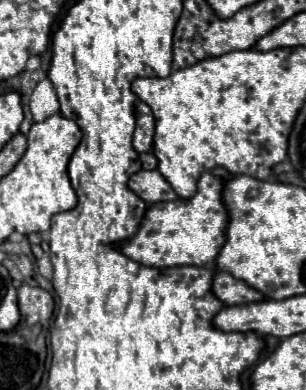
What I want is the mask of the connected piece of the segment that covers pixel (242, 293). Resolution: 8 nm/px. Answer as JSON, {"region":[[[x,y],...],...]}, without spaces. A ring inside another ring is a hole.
{"region":[[[216,270],[214,272],[214,278],[212,278],[212,292],[214,296],[224,302],[224,304],[246,304],[246,302],[256,302],[256,300],[262,300],[264,296],[246,286],[242,280],[236,280],[234,276],[226,274],[226,272],[220,272]]]}

